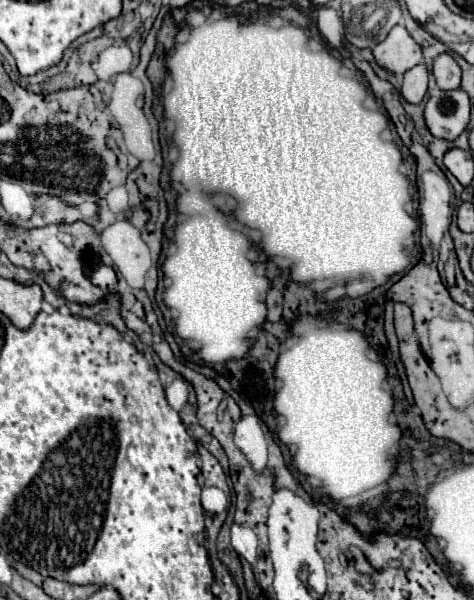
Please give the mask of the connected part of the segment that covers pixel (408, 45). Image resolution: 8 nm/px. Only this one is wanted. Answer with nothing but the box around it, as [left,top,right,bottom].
[372,25,422,75]

